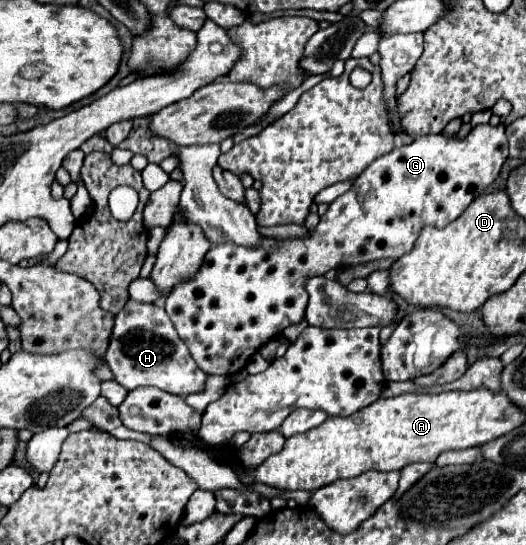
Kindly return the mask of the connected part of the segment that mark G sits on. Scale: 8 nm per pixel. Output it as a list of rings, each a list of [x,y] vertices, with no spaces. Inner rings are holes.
[[[481,124],[481,126],[475,126],[471,128],[471,132],[465,136],[465,138],[457,138],[455,134],[427,134],[427,136],[417,136],[411,144],[401,144],[401,146],[395,146],[389,154],[385,156],[379,156],[377,160],[373,160],[353,182],[353,186],[343,194],[339,196],[335,202],[329,204],[329,210],[321,216],[321,222],[317,224],[315,230],[309,232],[309,238],[307,240],[279,240],[275,242],[273,238],[265,240],[263,248],[257,248],[257,250],[247,250],[243,246],[237,246],[237,244],[219,244],[215,248],[211,248],[207,254],[205,254],[205,260],[203,260],[203,266],[201,270],[195,274],[195,280],[189,280],[185,284],[179,284],[171,290],[171,294],[167,296],[165,300],[165,312],[169,314],[171,322],[175,324],[177,328],[177,334],[179,338],[187,344],[191,356],[195,358],[195,362],[199,364],[199,368],[203,368],[207,374],[223,374],[223,376],[231,376],[239,370],[243,370],[249,362],[249,358],[259,350],[259,346],[263,346],[267,340],[271,340],[273,336],[277,336],[279,332],[283,332],[287,326],[291,324],[297,324],[303,316],[305,316],[305,306],[307,306],[307,292],[305,292],[305,280],[309,276],[315,276],[315,274],[325,274],[327,270],[331,268],[341,268],[341,266],[355,266],[355,264],[363,264],[363,262],[371,262],[371,260],[381,260],[381,258],[401,258],[403,254],[411,252],[411,248],[415,246],[417,238],[419,238],[419,232],[425,228],[425,226],[437,226],[437,228],[443,228],[447,226],[449,222],[453,222],[469,204],[471,200],[475,200],[477,196],[481,196],[481,192],[497,178],[503,162],[507,160],[507,136],[505,136],[505,126],[499,124],[499,126],[489,126],[489,124]]]

